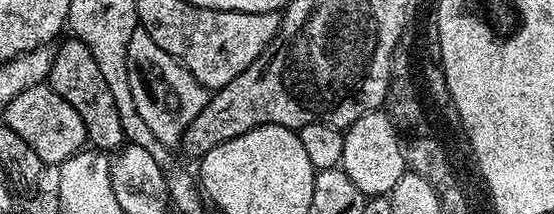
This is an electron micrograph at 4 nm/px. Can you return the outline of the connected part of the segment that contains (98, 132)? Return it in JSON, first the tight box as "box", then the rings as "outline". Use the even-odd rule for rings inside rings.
{"box":[47,36,126,152],"outline":[[[74,36],[67,38],[61,47],[56,47],[47,85],[55,92],[59,92],[59,96],[63,96],[63,100],[67,100],[67,104],[71,104],[75,112],[79,112],[79,116],[83,116],[85,136],[92,149],[116,152],[126,145],[126,140],[114,97],[111,96],[111,91],[107,88],[107,83],[103,80],[103,75],[99,72],[87,44]]]}

